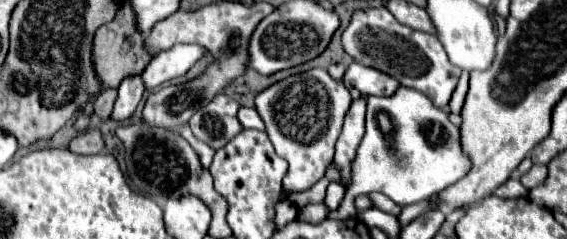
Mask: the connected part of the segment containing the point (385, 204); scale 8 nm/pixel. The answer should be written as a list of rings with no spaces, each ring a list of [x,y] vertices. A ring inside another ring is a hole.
[[[369,194],[369,198],[373,198],[375,206],[379,206],[383,212],[389,212],[393,216],[399,216],[401,214],[401,208],[395,202],[391,202],[387,196],[383,196],[383,194]]]

